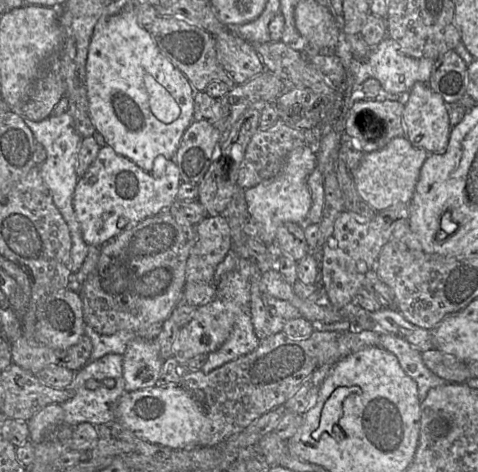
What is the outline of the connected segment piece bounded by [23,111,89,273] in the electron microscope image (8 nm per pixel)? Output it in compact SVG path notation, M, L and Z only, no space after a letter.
M68 111L59 116L49 116L41 121L32 121L27 117L23 117L23 120L31 130L37 143L41 144L46 150L47 157L39 165L39 171L52 195L55 206L69 228L72 241L71 272L76 273L81 268L89 252L89 246L83 240L81 227L73 208L73 195L79 178L76 174L77 156L83 138L76 131L74 120Z

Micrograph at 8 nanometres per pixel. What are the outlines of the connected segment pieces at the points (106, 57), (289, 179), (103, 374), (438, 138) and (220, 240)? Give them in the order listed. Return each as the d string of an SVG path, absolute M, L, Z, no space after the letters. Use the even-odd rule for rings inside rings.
M121 11L117 14L103 16L94 27L93 35L88 48L85 72L85 86L87 90L88 108L90 119L98 133L100 133L106 144L121 156L124 156L135 163L146 172L150 172L154 165L154 160L158 156L163 156L167 160L175 158L175 153L180 145L182 136L189 125L194 121L194 95L195 91L187 77L177 69L171 61L161 52L153 40L151 34L142 28L133 13Z
M309 145L297 147L289 152L285 165L277 176L245 189L250 217L260 224L260 241L267 247L275 247L276 232L282 223L289 221L304 225L312 204L307 179L316 165L317 156Z
M107 354L97 360L89 361L82 369L75 372L73 381L67 388L75 390L75 395L60 404L64 410L64 423L74 427L84 422L99 425L116 420L115 408L125 393L122 355ZM88 379L95 379L98 382L95 390L85 387Z
M416 82L403 100L403 122L405 137L417 149L422 149L429 154L442 154L446 151L450 123L448 105L434 92L427 83Z
M222 215L208 216L195 228L197 240L186 263L186 282L208 284L218 264L232 250L231 232Z

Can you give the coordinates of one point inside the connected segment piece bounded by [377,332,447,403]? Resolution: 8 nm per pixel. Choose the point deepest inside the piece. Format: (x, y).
(409, 358)

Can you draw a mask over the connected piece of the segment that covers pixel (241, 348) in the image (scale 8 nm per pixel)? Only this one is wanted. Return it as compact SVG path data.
M242 313L235 321L229 338L216 351L208 354L206 363L201 368L204 374L253 352L260 340L255 334L250 313Z

